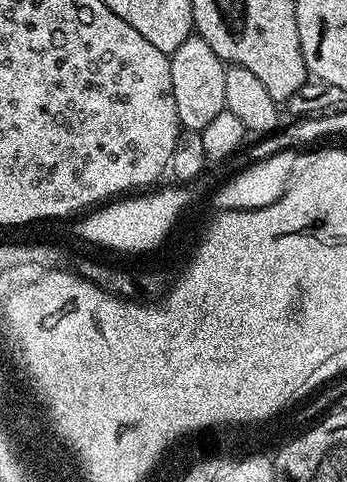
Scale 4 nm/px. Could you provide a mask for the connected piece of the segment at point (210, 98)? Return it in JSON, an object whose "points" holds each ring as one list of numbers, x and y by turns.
{"points":[[192,35,181,43,170,55,169,75,173,78,173,100,177,102,177,115,179,124,187,131,201,131,205,123,209,123,214,116,225,108,225,75,228,66,201,39]]}

